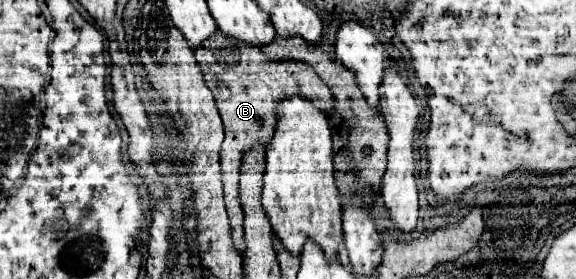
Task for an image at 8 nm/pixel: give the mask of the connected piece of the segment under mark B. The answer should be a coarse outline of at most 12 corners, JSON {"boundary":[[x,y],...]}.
{"boundary":[[213,34],[195,50],[223,126],[221,174],[233,246],[245,258],[239,168],[267,148],[277,100],[333,96],[305,62],[269,62]]}

